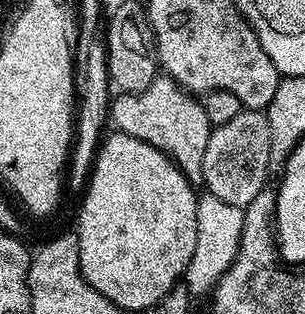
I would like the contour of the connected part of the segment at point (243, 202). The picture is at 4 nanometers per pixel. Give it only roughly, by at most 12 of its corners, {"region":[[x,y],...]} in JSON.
{"region":[[265,113],[210,131],[201,185],[245,207],[267,189]]}

